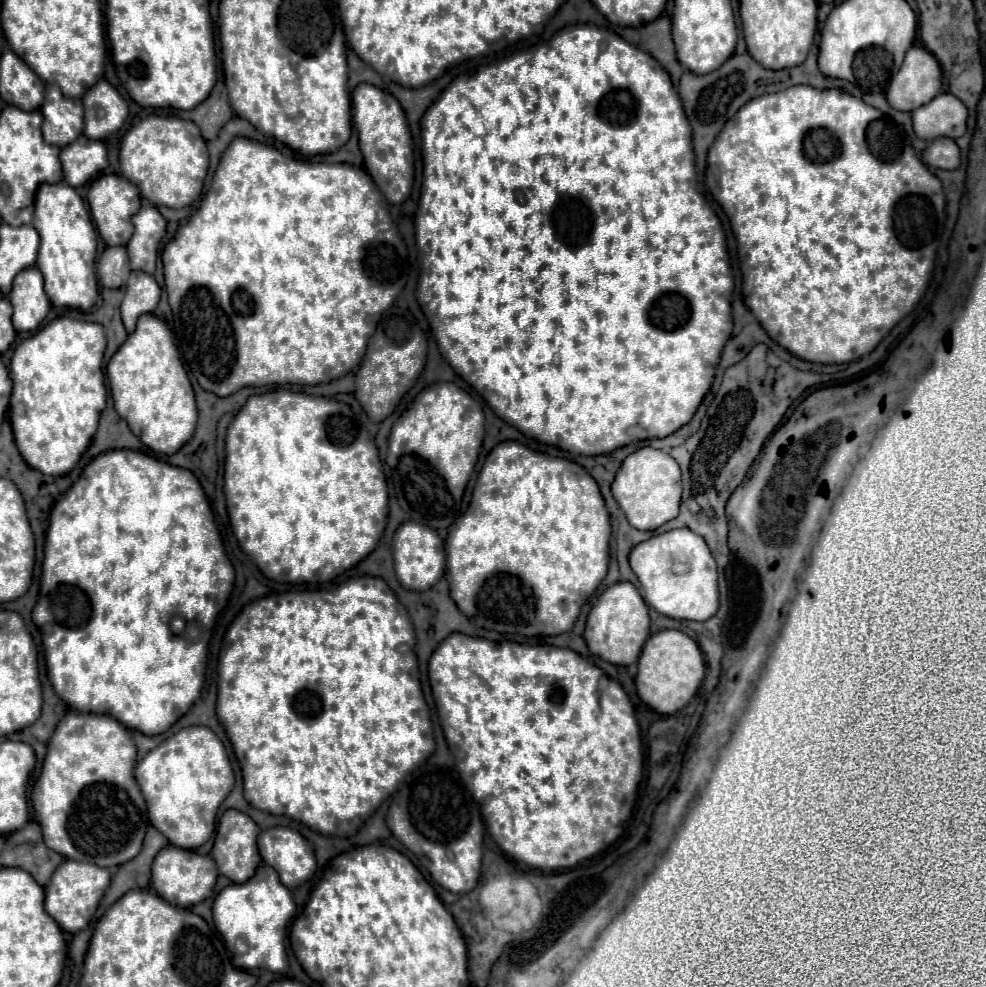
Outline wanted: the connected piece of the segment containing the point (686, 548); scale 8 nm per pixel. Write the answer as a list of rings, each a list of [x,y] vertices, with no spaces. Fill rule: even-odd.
[[[675,528],[671,532],[653,536],[639,546],[633,548],[629,554],[629,564],[637,574],[643,598],[649,606],[657,612],[677,618],[677,620],[709,620],[719,608],[719,588],[717,588],[717,564],[705,544],[705,540],[691,532],[689,528]],[[673,562],[687,562],[687,574],[675,574],[671,570]]]

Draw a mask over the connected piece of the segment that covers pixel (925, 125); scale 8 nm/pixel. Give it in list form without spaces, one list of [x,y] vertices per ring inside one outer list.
[[[943,92],[939,96],[935,96],[935,100],[931,100],[929,104],[925,104],[923,108],[917,108],[913,112],[913,130],[923,140],[933,140],[933,138],[939,138],[939,136],[959,138],[967,130],[967,108],[957,96]]]

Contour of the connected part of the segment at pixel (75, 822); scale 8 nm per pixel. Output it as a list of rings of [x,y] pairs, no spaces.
[[[69,712],[59,722],[47,744],[47,758],[33,788],[33,808],[39,816],[45,844],[61,856],[79,862],[91,862],[103,868],[113,868],[135,858],[149,826],[145,800],[133,776],[135,760],[137,748],[133,738],[129,730],[113,716]]]

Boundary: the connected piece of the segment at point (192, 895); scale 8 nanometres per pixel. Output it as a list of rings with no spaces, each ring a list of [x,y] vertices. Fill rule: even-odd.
[[[167,846],[163,848],[155,860],[153,860],[153,876],[151,882],[157,890],[157,894],[167,900],[173,906],[181,906],[181,908],[191,908],[193,904],[203,902],[205,898],[211,896],[213,886],[217,882],[217,866],[213,862],[213,858],[209,856],[201,856],[193,850],[183,850],[183,848],[175,848],[175,846]]]

